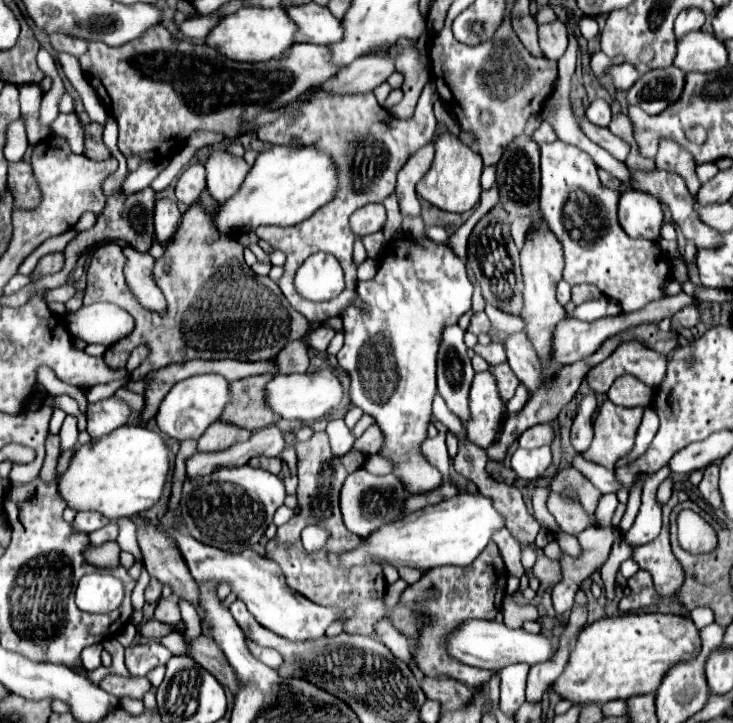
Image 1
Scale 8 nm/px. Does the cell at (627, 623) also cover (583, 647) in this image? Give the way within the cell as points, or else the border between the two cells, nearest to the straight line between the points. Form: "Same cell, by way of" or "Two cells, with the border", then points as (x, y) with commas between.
Same cell, by way of (606, 636)

